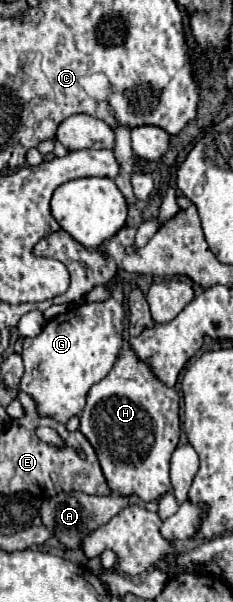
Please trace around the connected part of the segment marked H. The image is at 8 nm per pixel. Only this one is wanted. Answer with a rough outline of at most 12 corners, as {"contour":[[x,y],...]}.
{"contour":[[132,350],[80,432],[114,494],[170,490],[178,394]]}

